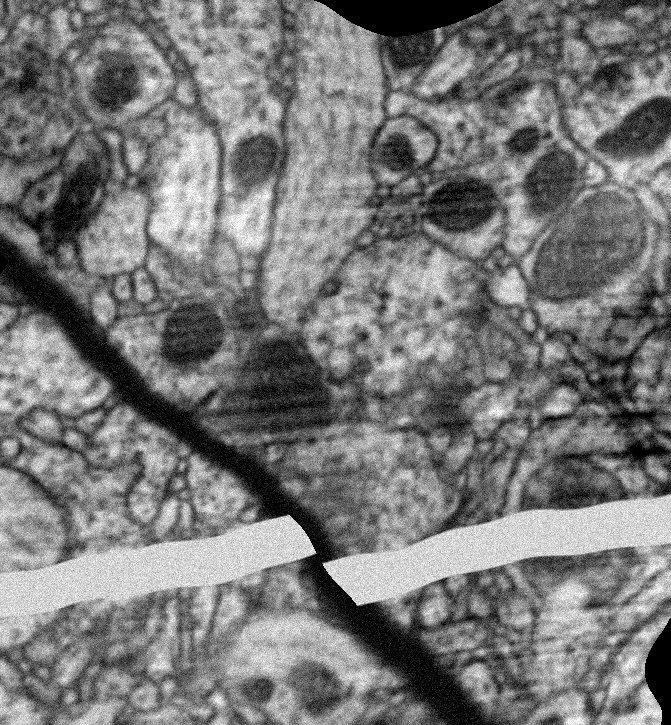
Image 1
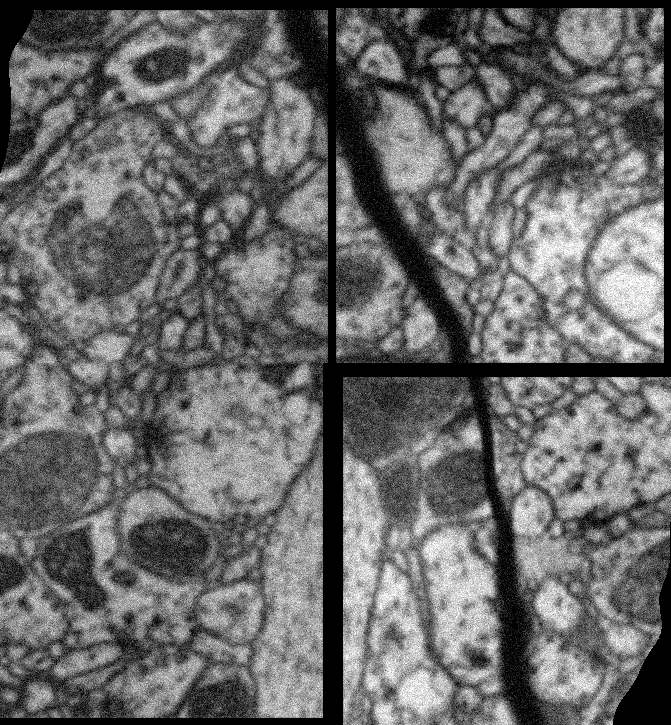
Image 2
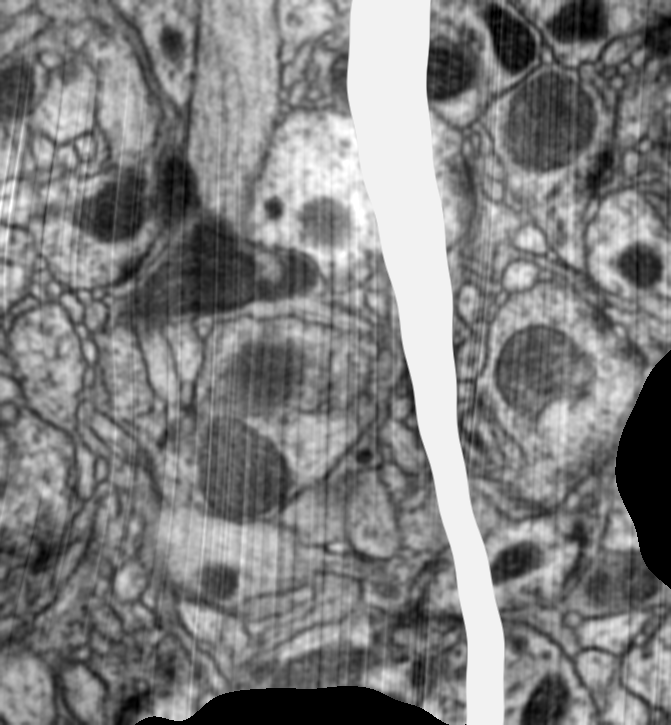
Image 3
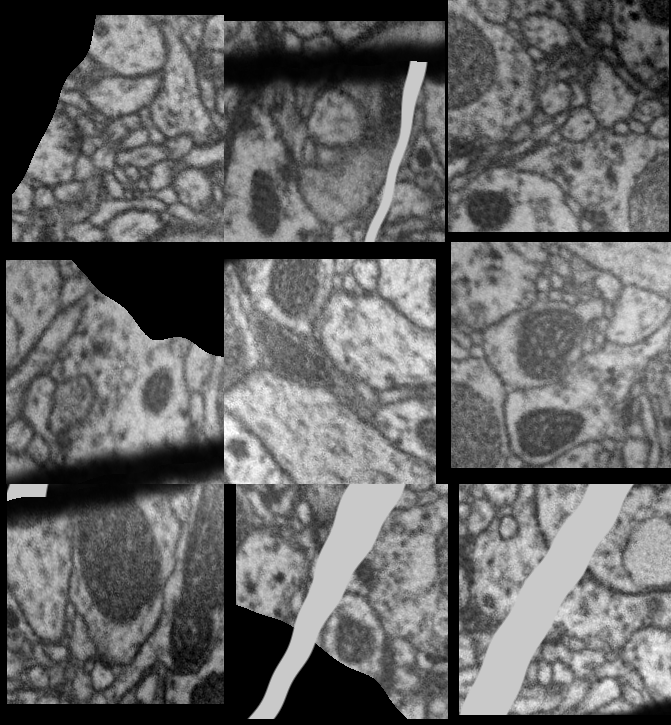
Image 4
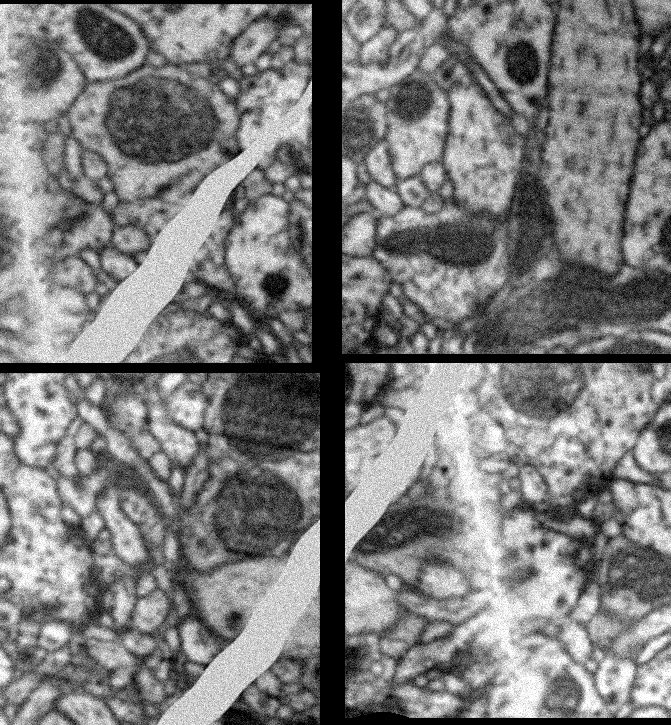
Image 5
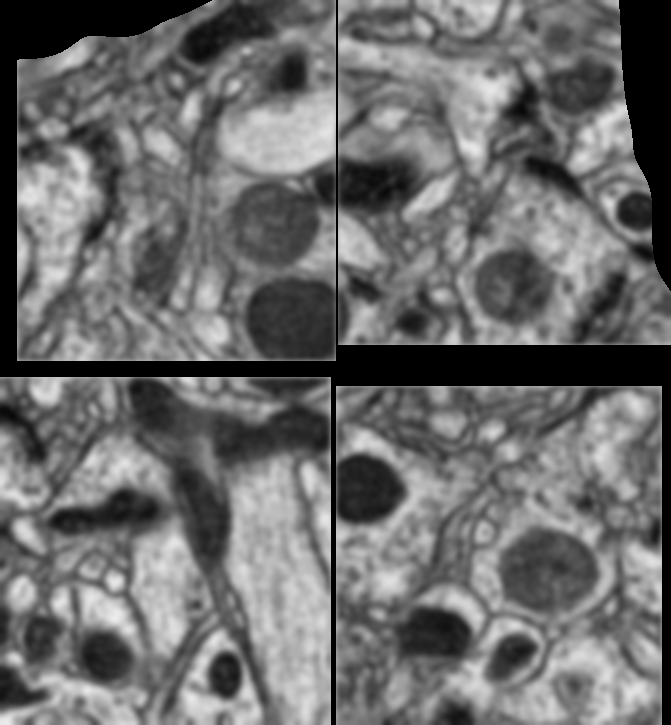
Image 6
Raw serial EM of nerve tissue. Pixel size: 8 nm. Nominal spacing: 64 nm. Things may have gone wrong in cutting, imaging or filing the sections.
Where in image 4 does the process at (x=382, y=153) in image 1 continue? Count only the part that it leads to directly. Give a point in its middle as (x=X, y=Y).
(x=637, y=312)

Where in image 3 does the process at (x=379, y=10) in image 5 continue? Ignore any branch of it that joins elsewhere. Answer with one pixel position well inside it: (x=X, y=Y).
(x=11, y=0)

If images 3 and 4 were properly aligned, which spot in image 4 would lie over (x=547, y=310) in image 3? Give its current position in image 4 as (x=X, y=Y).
(x=502, y=103)

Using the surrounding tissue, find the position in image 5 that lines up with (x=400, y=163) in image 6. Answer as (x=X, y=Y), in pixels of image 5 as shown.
(x=457, y=540)

